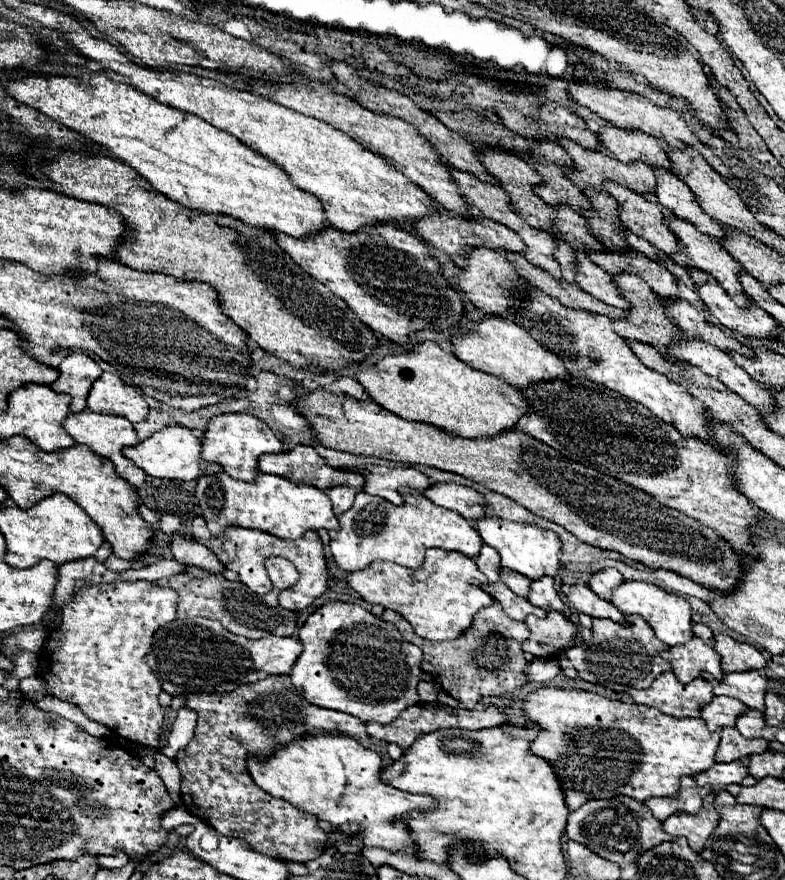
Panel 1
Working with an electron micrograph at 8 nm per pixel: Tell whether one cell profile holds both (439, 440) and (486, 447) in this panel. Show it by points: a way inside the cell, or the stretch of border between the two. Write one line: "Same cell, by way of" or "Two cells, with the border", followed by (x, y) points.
Same cell, by way of (462, 450)

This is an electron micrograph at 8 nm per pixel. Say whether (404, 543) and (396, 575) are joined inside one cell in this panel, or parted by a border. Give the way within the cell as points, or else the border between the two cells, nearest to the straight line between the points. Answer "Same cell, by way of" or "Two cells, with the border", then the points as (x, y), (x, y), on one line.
Two cells, with the border (380, 561), (394, 562), (395, 564), (405, 566), (405, 568), (411, 568), (411, 570), (418, 570)

